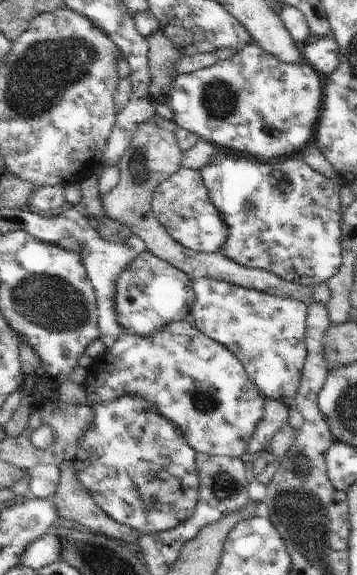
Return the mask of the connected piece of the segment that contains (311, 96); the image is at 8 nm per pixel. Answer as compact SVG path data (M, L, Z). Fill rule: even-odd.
M246 44L230 59L220 60L216 65L194 73L179 75L166 104L172 111L170 119L180 128L197 133L201 139L226 151L270 161L276 157L294 158L305 147L313 145L322 100L323 87L319 72L308 63L284 63L260 46Z

